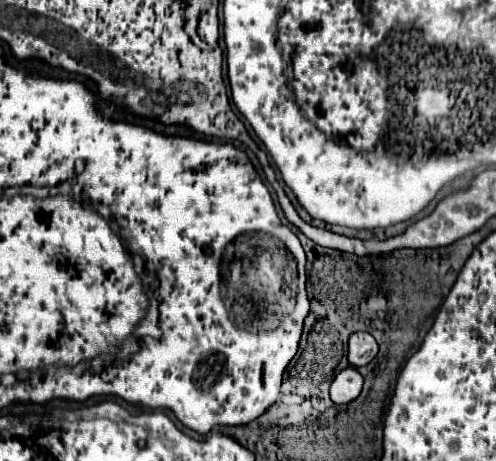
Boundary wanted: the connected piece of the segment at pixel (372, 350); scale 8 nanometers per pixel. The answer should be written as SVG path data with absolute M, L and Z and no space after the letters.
M356 332L350 336L348 342L348 362L354 368L366 366L378 354L378 344L370 342L368 332Z

